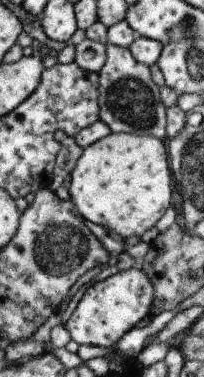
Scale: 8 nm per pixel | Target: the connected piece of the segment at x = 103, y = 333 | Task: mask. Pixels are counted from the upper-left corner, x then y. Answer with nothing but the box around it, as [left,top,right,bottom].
[65,266,153,349]

